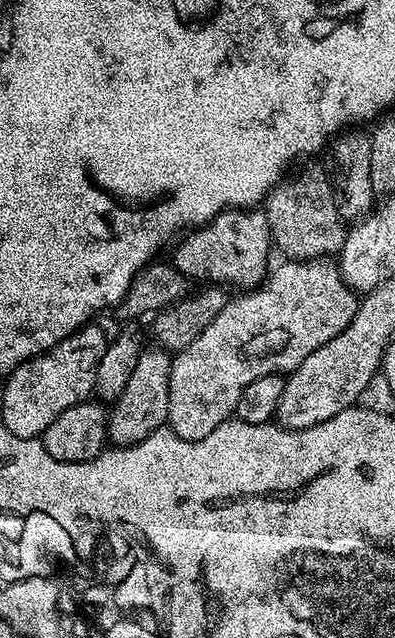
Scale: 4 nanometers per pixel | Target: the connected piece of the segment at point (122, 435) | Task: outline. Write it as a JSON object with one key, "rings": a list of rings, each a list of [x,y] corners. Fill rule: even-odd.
{"rings":[[[166,349],[143,350],[136,361],[132,377],[124,393],[113,404],[108,415],[108,439],[115,448],[135,447],[152,433],[163,430],[168,417],[168,381],[170,380],[171,352]]]}

